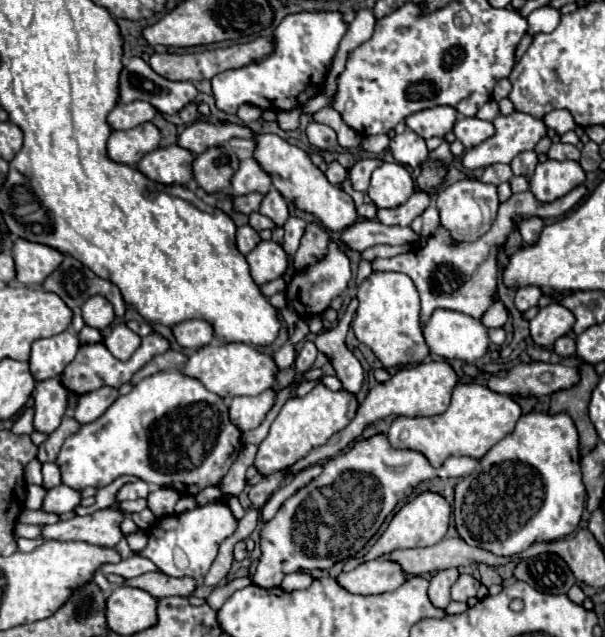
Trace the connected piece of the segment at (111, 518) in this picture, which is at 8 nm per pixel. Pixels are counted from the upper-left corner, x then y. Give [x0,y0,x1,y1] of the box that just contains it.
[42,506,122,548]

